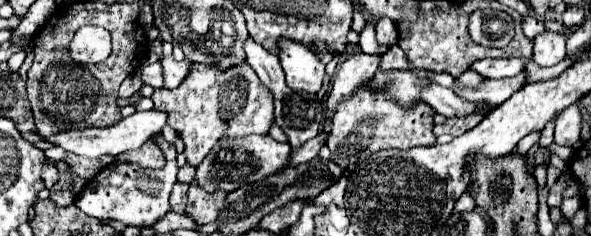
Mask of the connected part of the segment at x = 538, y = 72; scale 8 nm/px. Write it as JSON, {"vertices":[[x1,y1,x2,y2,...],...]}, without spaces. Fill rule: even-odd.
{"vertices":[[571,57,571,59,563,59,561,63,557,63,557,65,553,65,553,67,547,67,547,69,543,69,543,67,536,65,533,60,530,60,525,68,525,71,529,73,527,81,531,83,531,81,547,81,547,79,553,79,553,77,561,75,561,73,563,73,563,69,571,67,573,63,575,63,575,57]]}

